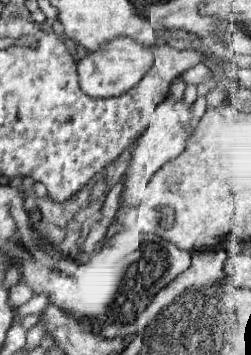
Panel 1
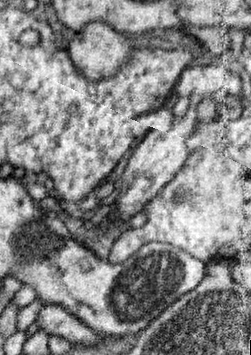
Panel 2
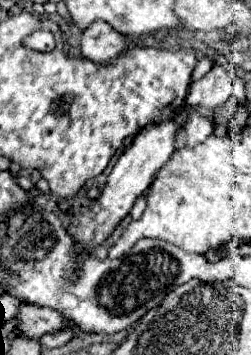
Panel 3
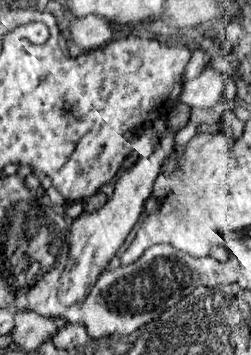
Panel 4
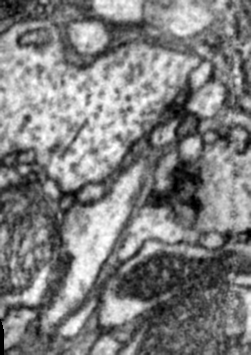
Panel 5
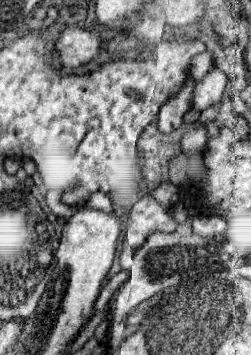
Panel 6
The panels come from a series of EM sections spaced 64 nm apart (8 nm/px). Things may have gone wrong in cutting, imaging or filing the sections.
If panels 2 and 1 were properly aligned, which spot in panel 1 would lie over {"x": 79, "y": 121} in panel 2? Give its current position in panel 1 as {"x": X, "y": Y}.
{"x": 69, "y": 125}

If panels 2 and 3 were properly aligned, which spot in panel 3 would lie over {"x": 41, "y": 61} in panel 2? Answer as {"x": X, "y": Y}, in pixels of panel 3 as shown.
{"x": 51, "y": 65}

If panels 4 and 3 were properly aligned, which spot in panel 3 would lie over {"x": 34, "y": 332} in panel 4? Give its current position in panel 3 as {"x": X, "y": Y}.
{"x": 28, "y": 325}

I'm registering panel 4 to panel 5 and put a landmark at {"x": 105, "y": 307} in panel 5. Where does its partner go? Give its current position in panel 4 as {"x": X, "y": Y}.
{"x": 111, "y": 314}

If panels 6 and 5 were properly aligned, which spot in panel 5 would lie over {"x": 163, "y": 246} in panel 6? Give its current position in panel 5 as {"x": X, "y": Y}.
{"x": 161, "y": 257}

